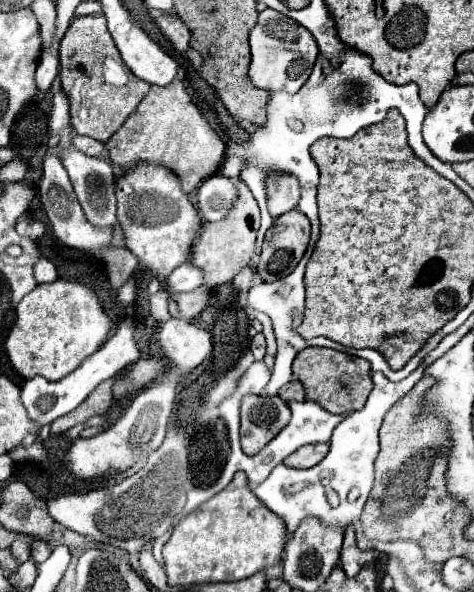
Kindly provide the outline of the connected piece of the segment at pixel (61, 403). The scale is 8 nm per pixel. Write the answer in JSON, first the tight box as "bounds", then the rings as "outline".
{"bounds":[22,318,140,430],"outline":[[[126,318],[116,334],[112,338],[106,340],[104,346],[100,346],[98,352],[94,352],[92,356],[88,356],[74,372],[70,372],[68,376],[64,376],[62,380],[58,382],[48,382],[46,378],[42,376],[34,376],[30,380],[24,382],[22,386],[22,404],[28,412],[28,418],[32,422],[36,422],[36,428],[40,430],[42,426],[46,424],[52,424],[56,418],[72,412],[82,400],[86,400],[86,396],[104,380],[108,378],[114,378],[124,366],[128,366],[130,362],[136,362],[140,358],[140,352],[138,352],[138,346],[134,342],[134,324],[130,318]]]}

